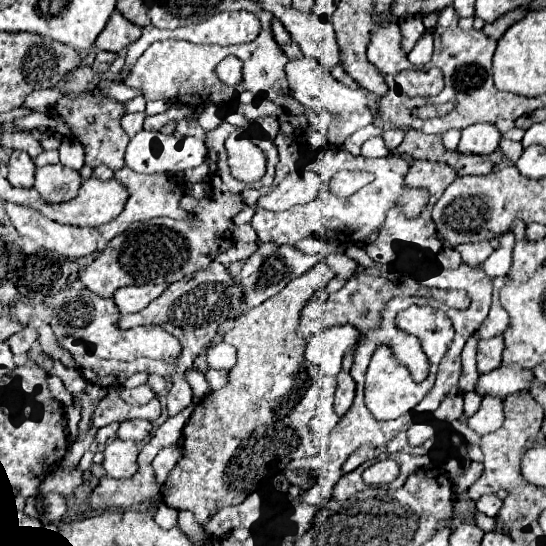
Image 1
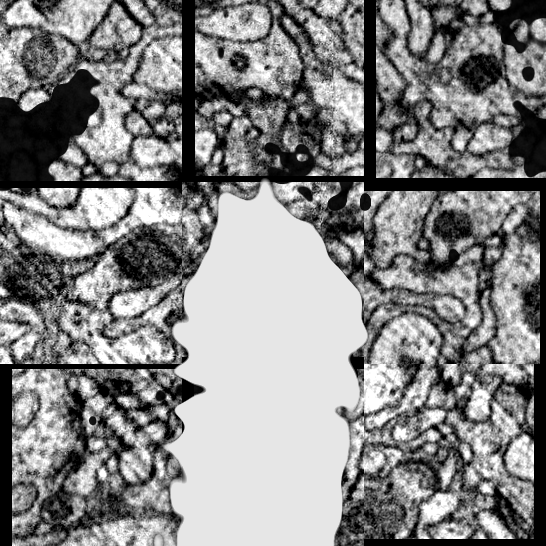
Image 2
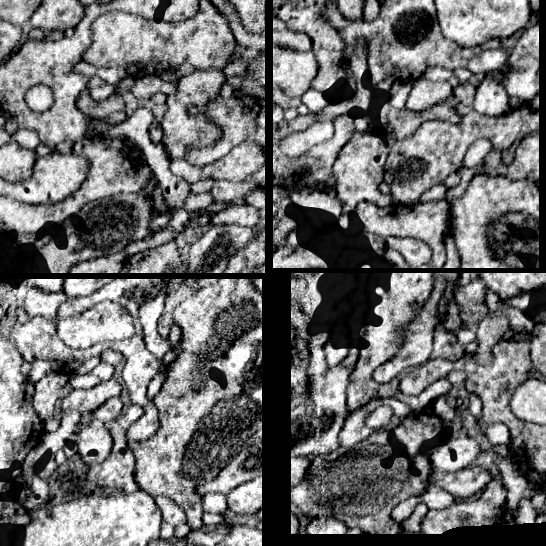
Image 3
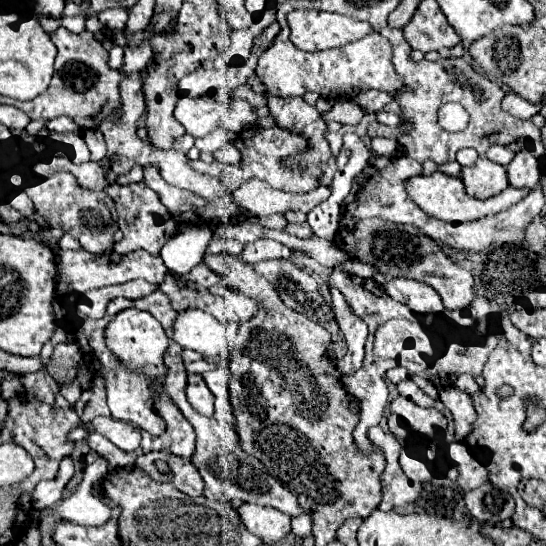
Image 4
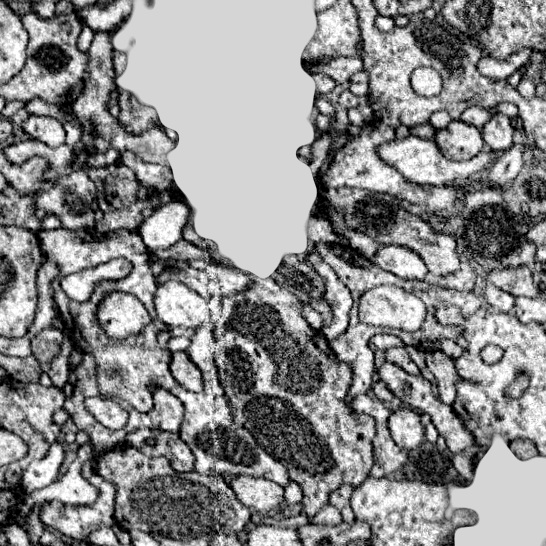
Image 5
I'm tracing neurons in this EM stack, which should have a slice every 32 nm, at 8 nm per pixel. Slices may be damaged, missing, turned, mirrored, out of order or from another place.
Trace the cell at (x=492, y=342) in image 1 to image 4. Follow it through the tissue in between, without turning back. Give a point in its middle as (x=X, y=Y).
(x=64, y=358)

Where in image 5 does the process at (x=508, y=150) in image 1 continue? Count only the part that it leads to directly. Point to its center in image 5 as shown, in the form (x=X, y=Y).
(x=2, y=129)

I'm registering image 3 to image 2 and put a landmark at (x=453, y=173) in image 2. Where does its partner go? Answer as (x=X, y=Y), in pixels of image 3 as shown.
(x=394, y=128)

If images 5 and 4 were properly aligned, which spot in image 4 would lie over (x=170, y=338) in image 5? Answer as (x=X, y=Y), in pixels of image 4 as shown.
(x=185, y=361)

